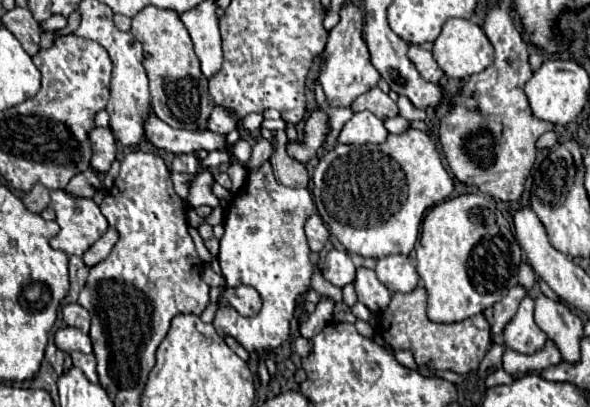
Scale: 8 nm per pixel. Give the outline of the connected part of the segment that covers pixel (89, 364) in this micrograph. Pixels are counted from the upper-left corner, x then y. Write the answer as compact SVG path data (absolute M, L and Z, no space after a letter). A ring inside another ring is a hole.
M75 351L75 353L71 353L71 357L73 357L73 365L79 367L91 383L97 383L97 381L99 381L97 369L95 369L95 367L97 367L97 359L95 359L93 353L91 353L91 355L83 355L83 353Z

